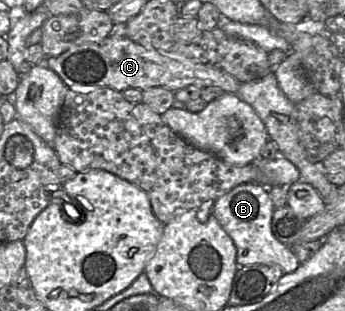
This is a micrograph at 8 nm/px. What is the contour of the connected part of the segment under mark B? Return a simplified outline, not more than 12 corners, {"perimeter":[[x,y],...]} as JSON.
{"perimeter":[[240,184],[210,213],[232,239],[239,267],[300,262],[272,232],[268,189]]}

